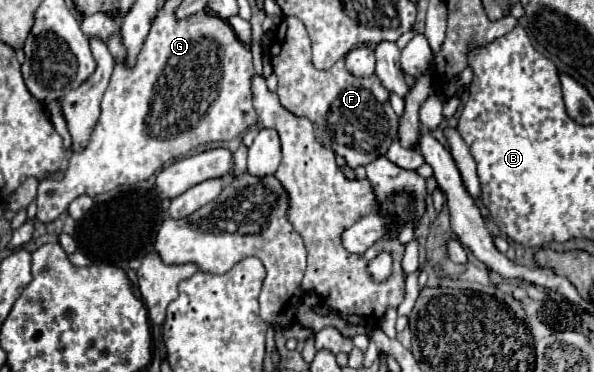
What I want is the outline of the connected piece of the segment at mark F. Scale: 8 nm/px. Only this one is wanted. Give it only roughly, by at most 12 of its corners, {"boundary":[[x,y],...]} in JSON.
{"boundary":[[285,16],[269,50],[281,106],[351,168],[387,154],[399,118],[375,74],[311,64]]}

